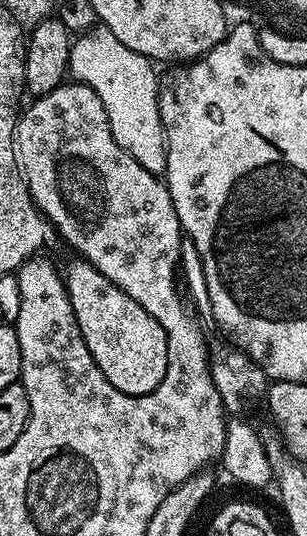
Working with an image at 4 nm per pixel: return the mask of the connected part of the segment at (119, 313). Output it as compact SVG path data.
M74 257L66 271L64 267L64 282L84 345L88 345L92 361L100 365L100 373L104 373L120 393L147 395L155 391L168 369L168 337L164 325L160 325L140 301L132 301L124 289L108 281L108 277L86 259Z

